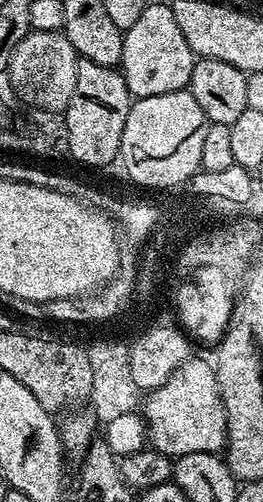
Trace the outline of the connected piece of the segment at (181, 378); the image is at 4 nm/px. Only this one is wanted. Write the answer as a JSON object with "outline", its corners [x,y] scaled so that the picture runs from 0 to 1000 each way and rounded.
{"outline":[[[745,707],[719,711],[696,725],[654,737],[646,755],[624,767],[567,777],[548,799],[540,827],[555,837],[555,859],[574,892],[654,912],[707,904],[768,904],[840,900],[863,888],[867,829],[856,823],[856,805],[844,803],[840,773],[817,729]]]}

